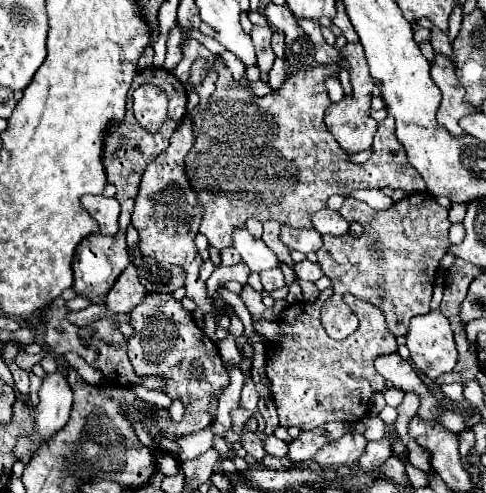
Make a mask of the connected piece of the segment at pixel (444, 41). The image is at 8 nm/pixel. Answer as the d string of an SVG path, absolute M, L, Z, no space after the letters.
M437 27L431 29L431 45L435 49L435 53L443 53L447 57L453 59L453 51L451 51L451 41L447 37L447 31L441 31Z

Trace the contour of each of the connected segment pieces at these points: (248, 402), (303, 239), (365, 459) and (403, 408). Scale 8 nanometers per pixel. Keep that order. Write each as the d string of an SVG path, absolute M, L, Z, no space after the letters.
M245 375L245 385L243 385L243 391L241 391L239 407L249 409L249 411L257 411L257 401L259 401L259 393L255 391L255 385L253 385L251 377Z
M281 225L279 239L289 247L289 251L297 249L301 253L309 253L321 247L321 235L315 229L291 229L289 225Z
M385 435L381 441L369 441L369 443L367 443L365 453L363 453L363 457L359 459L359 467L361 467L363 471L375 471L375 469L379 469L379 467L385 463L385 459L389 459L391 455L393 455L393 451L391 451L391 439L389 439L389 435Z
M405 393L403 397L403 403L397 407L399 411L399 417L395 421L395 431L397 431L397 437L407 443L409 441L409 433L407 433L407 425L411 421L411 417L419 411L419 397L417 395L411 395L411 393Z

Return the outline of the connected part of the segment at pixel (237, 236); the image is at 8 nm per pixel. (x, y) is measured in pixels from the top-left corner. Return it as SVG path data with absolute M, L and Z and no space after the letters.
M245 225L235 229L235 233L231 237L233 237L233 249L241 255L243 263L251 271L259 273L263 269L271 269L277 265L275 253L261 239L253 237Z

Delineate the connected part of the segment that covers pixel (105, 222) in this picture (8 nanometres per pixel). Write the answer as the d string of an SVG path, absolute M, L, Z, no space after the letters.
M83 195L81 205L99 223L99 229L103 235L115 235L117 233L117 219L119 219L121 209L119 209L119 203L115 197Z

